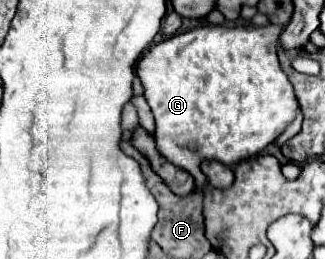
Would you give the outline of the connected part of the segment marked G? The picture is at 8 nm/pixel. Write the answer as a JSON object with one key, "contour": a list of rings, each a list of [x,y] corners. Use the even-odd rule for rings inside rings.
{"contour":[[[268,24],[268,26],[236,26],[236,28],[228,28],[228,26],[200,26],[200,28],[194,28],[190,32],[184,32],[184,34],[176,34],[168,40],[162,40],[158,44],[152,44],[146,54],[140,58],[138,66],[136,66],[136,74],[144,86],[144,96],[152,108],[152,114],[154,114],[154,120],[156,120],[156,134],[154,134],[154,140],[156,140],[156,146],[158,150],[176,166],[184,168],[186,172],[190,172],[196,180],[196,186],[200,188],[200,192],[204,192],[204,186],[206,186],[206,176],[200,172],[200,162],[202,160],[218,160],[222,164],[228,164],[228,166],[234,166],[236,160],[246,160],[250,156],[256,156],[260,154],[262,150],[266,150],[266,146],[270,146],[288,126],[290,122],[296,118],[298,114],[298,100],[296,100],[296,94],[294,94],[294,88],[288,80],[288,76],[284,74],[278,58],[276,58],[276,42],[278,42],[278,36],[280,36],[280,26],[274,26],[274,24]]]}

